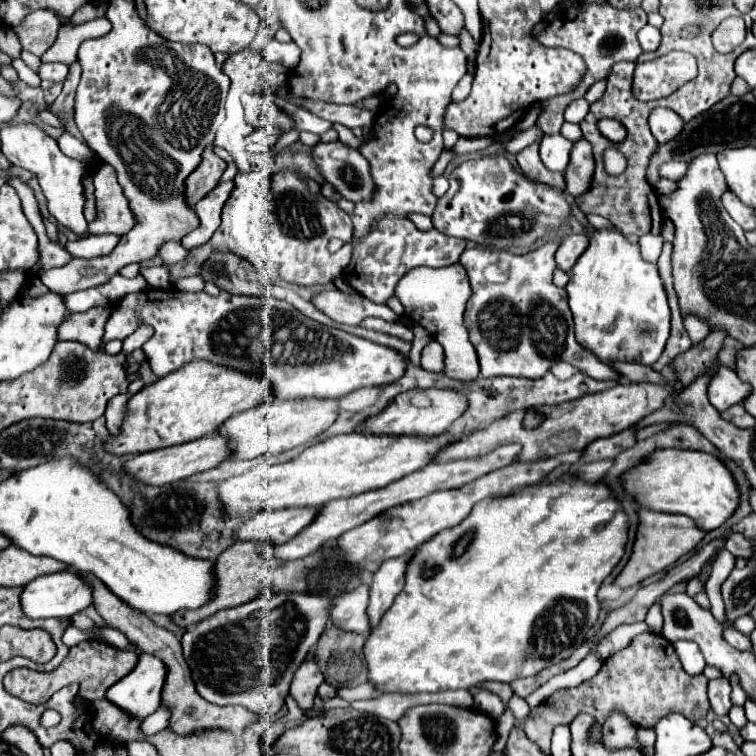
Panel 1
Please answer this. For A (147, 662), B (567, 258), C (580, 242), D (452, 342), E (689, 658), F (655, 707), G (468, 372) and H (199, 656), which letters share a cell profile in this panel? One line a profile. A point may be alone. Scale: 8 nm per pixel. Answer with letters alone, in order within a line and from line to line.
A
B C
D G
E
F
H

